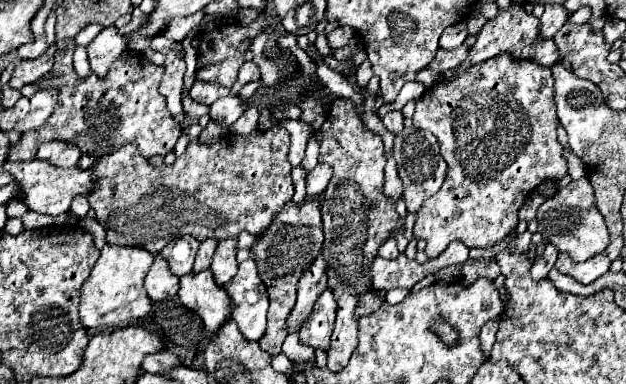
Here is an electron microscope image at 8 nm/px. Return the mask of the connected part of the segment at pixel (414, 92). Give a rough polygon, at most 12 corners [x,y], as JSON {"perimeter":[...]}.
{"perimeter":[[407,82],[393,104],[381,110],[401,110],[407,102],[419,100],[427,86]]}

